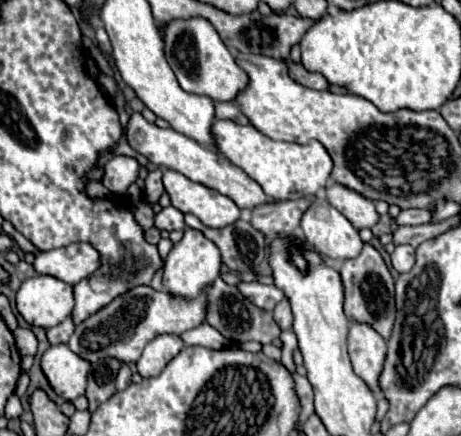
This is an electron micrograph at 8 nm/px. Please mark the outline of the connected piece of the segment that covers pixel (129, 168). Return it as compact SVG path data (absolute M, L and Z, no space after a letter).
M114 156L104 166L104 186L112 194L124 194L128 186L138 178L138 162L130 156Z

